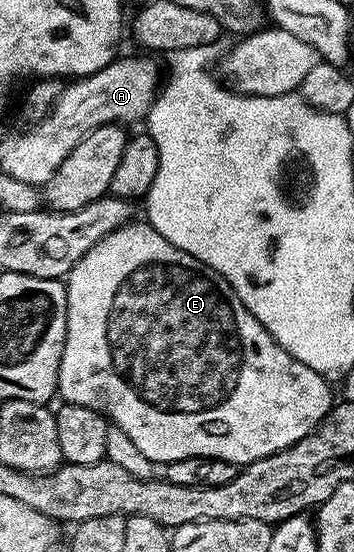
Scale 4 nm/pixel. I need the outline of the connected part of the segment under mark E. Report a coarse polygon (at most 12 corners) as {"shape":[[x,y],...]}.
{"shape":[[146,223],[65,278],[58,396],[154,463],[305,439],[332,386]]}

